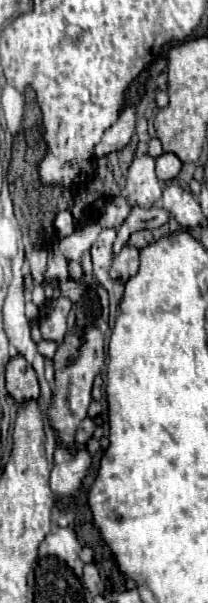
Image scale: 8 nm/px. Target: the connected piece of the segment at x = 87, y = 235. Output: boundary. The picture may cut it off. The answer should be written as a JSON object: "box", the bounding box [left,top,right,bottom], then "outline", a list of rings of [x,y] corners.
{"box":[60,223,102,261],"outline":[[[92,223],[92,225],[88,225],[88,227],[84,227],[84,229],[78,229],[78,233],[72,233],[72,235],[68,235],[68,237],[60,239],[60,251],[62,251],[62,255],[64,255],[66,259],[80,261],[82,253],[84,253],[86,249],[90,249],[90,245],[92,245],[94,239],[98,237],[100,229],[102,229],[102,227],[100,227],[98,223]]]}

